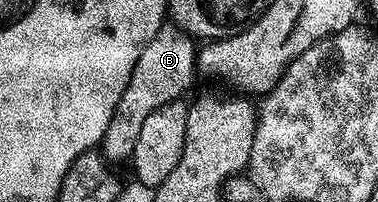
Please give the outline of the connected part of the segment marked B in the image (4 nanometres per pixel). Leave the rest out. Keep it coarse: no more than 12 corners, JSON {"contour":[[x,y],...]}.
{"contour":[[164,26],[144,46],[100,152],[129,161],[152,110],[196,80],[195,41]]}

